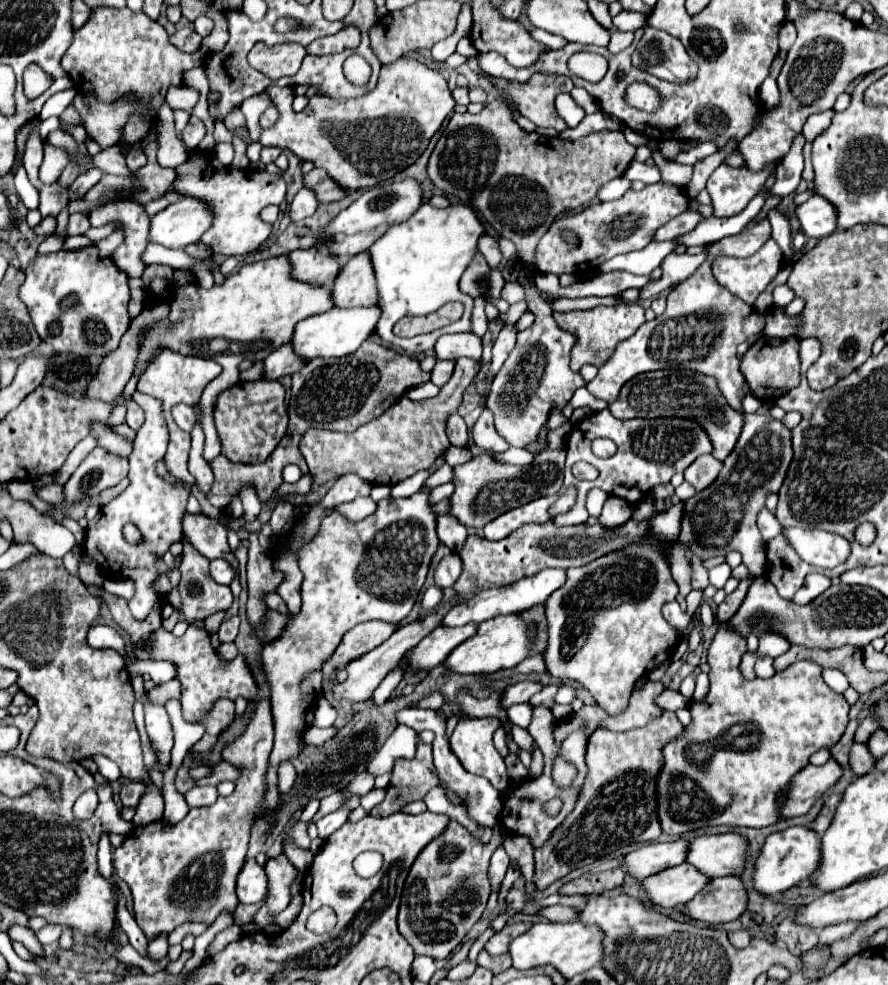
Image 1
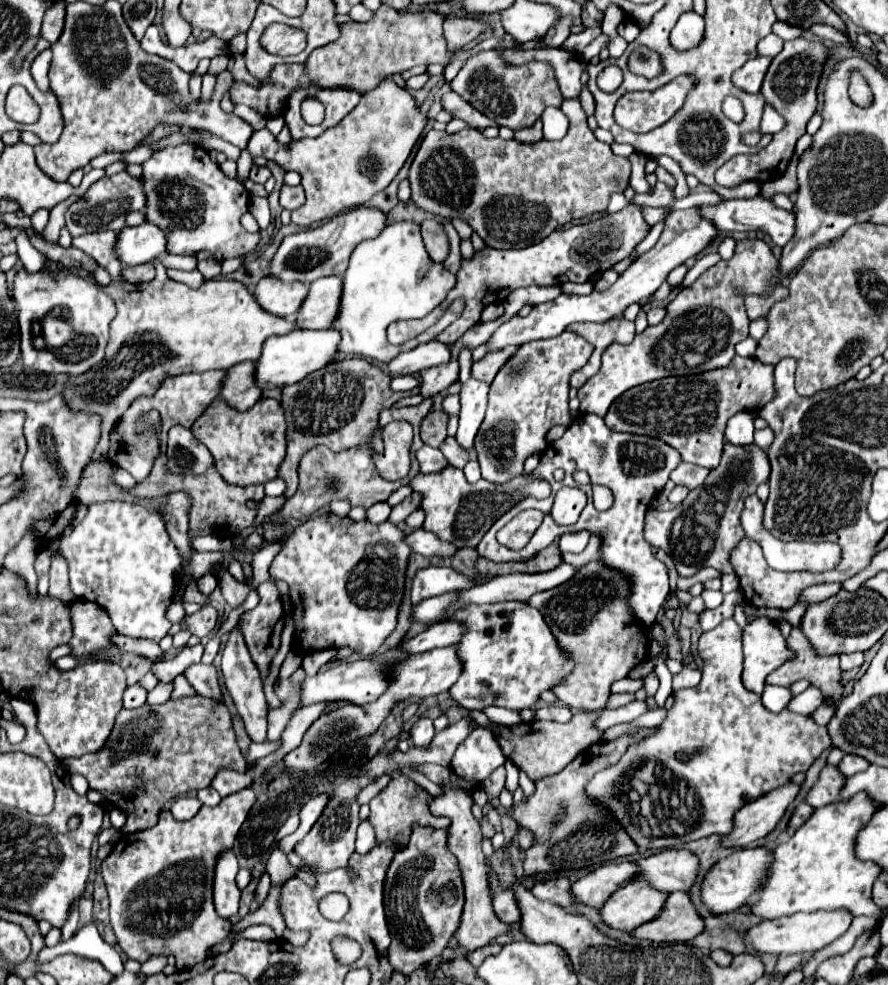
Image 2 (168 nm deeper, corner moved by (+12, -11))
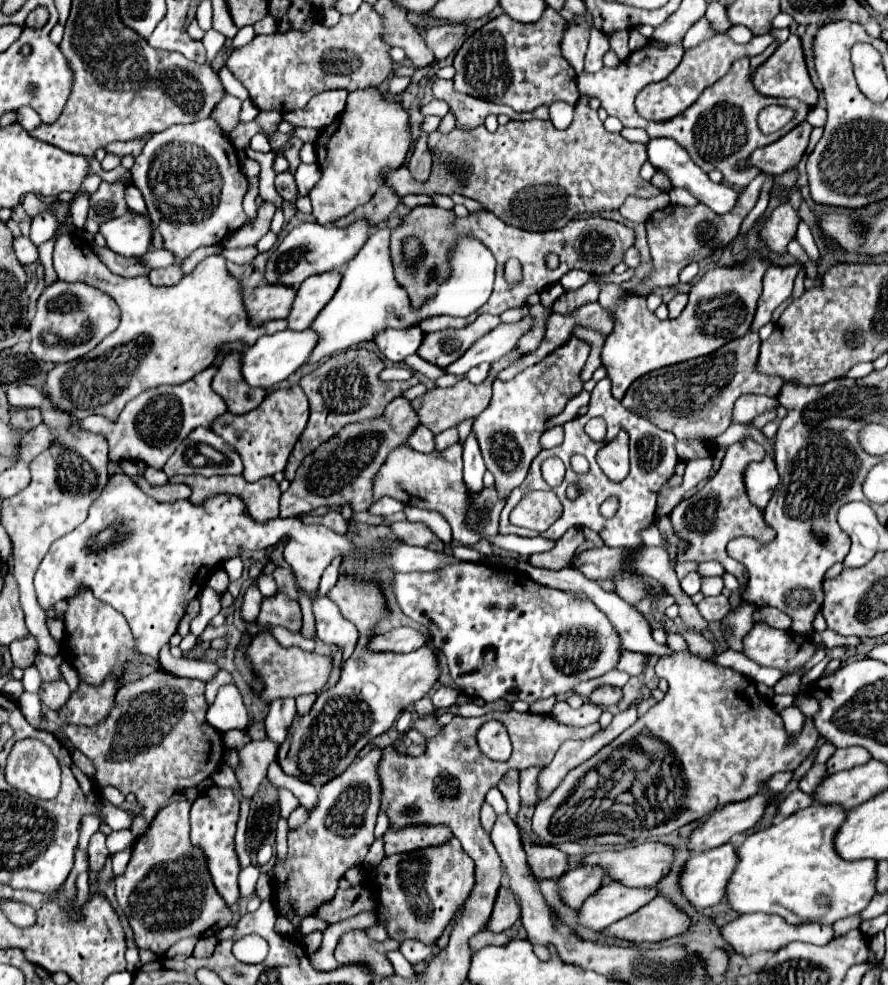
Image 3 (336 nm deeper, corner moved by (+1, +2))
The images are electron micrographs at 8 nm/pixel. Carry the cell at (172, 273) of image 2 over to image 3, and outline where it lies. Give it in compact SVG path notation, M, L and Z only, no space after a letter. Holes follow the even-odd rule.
M149 250L141 258L145 258L145 264L151 264L151 268L167 268L177 262L171 250Z

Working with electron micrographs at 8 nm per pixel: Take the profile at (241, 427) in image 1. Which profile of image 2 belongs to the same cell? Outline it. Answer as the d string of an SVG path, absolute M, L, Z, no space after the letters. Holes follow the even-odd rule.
M216 399L190 431L210 449L216 459L216 469L228 485L264 485L278 477L278 467L286 455L286 419L276 399L260 399L258 405L246 413L226 409L222 401Z

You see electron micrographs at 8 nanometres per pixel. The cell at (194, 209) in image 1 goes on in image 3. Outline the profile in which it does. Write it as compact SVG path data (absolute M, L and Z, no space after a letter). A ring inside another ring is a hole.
M127 212L99 226L99 232L107 240L107 248L123 256L143 256L153 242L153 226L147 214Z

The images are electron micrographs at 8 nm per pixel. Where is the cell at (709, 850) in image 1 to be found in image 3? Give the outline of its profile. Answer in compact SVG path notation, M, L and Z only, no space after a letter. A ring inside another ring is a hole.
M643 842L643 844L629 844L621 850L601 850L591 852L585 856L585 864L603 866L613 880L621 880L627 886L657 886L671 870L675 860L675 846L661 844L661 842Z

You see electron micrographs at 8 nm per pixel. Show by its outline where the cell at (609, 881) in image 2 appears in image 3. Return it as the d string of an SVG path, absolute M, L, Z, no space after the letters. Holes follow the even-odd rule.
M577 866L577 868L569 870L565 876L561 876L557 880L557 884L559 884L561 898L571 908L579 908L589 896L593 896L593 892L597 892L597 888L601 888L601 884L607 878L609 876L605 876L605 872L601 872L601 868Z

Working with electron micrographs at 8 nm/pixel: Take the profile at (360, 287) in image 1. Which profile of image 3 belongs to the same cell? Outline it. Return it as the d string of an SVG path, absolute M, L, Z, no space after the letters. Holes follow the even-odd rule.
M325 272L321 276L311 276L297 290L297 298L293 302L293 310L289 314L289 328L305 330L319 316L321 308L329 304L333 292L337 292L337 284L341 282L341 272Z

